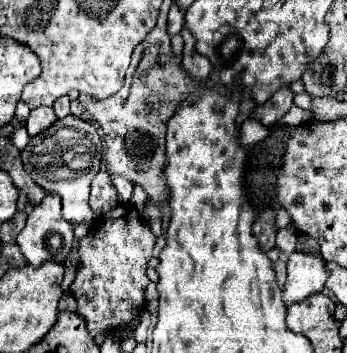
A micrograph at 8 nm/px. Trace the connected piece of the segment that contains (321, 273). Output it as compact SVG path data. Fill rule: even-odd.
M292 252L288 260L288 278L282 290L282 300L286 306L308 298L310 294L318 294L326 280L328 270L324 266L324 258L310 252Z

